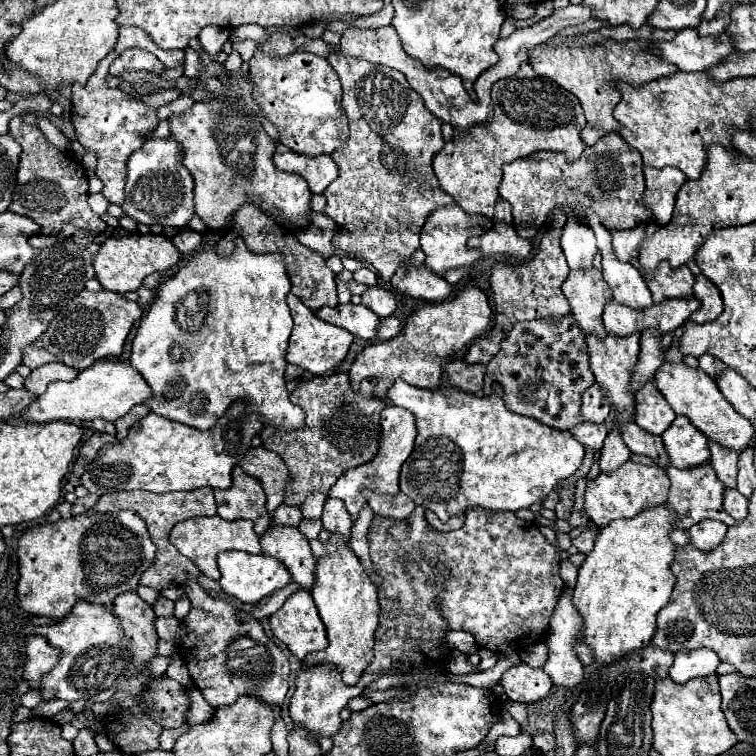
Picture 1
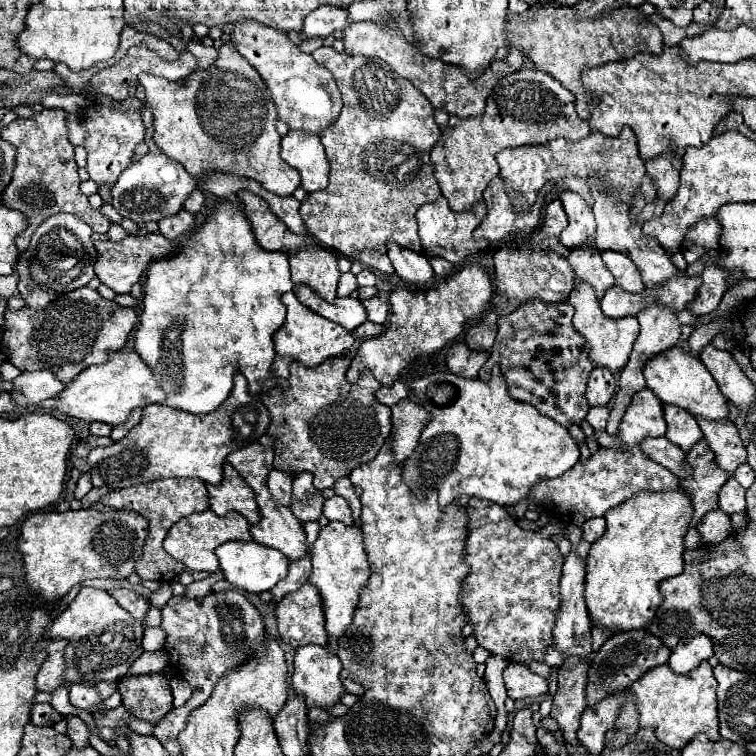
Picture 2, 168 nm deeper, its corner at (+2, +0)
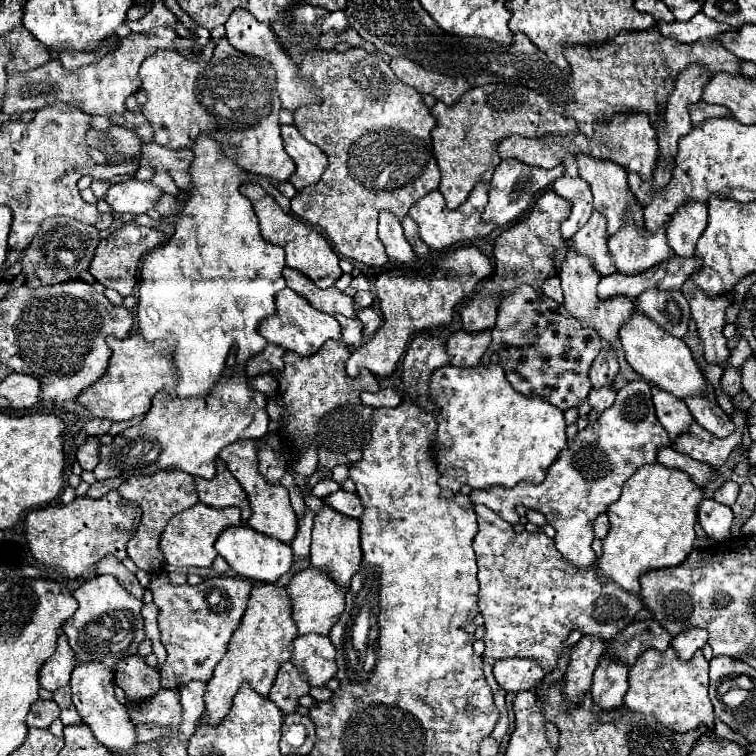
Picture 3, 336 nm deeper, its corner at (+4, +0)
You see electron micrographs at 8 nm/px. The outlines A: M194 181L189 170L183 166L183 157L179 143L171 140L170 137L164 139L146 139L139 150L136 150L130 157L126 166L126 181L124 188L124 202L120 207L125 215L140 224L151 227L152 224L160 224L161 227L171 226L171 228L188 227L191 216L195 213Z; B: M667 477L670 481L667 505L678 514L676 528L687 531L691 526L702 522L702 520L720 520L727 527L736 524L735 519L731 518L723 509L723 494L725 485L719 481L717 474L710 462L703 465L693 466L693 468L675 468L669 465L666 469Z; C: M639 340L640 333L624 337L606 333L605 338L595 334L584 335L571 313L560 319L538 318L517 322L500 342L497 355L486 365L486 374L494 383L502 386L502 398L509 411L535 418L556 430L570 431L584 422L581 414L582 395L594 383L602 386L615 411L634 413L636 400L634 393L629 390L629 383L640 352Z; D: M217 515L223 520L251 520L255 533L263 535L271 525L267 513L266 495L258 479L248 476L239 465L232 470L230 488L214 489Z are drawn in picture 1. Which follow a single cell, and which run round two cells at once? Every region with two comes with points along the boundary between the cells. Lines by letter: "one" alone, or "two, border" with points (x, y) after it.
A: one
B: one
C: two, border (584, 335), (584, 342), (589, 356), (589, 366), (595, 382)
D: one

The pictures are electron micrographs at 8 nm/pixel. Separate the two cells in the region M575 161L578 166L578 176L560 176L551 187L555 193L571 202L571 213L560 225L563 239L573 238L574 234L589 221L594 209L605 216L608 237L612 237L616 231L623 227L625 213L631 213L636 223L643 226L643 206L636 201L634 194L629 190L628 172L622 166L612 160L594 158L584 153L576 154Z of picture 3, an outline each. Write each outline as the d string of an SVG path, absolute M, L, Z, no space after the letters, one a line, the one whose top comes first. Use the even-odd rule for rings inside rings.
M584 153L576 154L575 161L578 166L578 176L589 183L594 198L594 209L606 218L608 237L612 237L623 227L625 213L631 213L636 223L643 226L643 206L636 201L634 194L629 190L628 172L622 166L612 160L594 158Z
M563 175L553 182L551 189L571 202L571 213L560 225L562 238L570 240L589 221L594 210L594 198L589 183L581 176Z

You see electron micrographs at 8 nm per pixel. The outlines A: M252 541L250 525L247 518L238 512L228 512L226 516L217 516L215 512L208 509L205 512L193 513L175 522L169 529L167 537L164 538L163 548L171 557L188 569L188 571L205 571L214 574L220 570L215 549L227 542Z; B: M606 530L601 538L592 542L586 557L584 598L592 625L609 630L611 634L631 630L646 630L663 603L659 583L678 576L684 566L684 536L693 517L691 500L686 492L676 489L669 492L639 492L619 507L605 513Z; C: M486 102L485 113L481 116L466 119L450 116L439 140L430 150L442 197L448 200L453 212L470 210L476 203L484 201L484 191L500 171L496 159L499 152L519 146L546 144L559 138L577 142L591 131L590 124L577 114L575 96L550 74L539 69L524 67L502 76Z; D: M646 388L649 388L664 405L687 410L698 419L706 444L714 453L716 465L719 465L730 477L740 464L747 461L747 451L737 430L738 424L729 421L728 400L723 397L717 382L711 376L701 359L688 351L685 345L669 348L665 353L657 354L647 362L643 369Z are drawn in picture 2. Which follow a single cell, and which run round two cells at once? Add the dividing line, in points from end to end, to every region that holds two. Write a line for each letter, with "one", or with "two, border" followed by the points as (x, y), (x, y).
A: one
B: one
C: one
D: two, border (698, 419), (713, 421), (728, 421)

